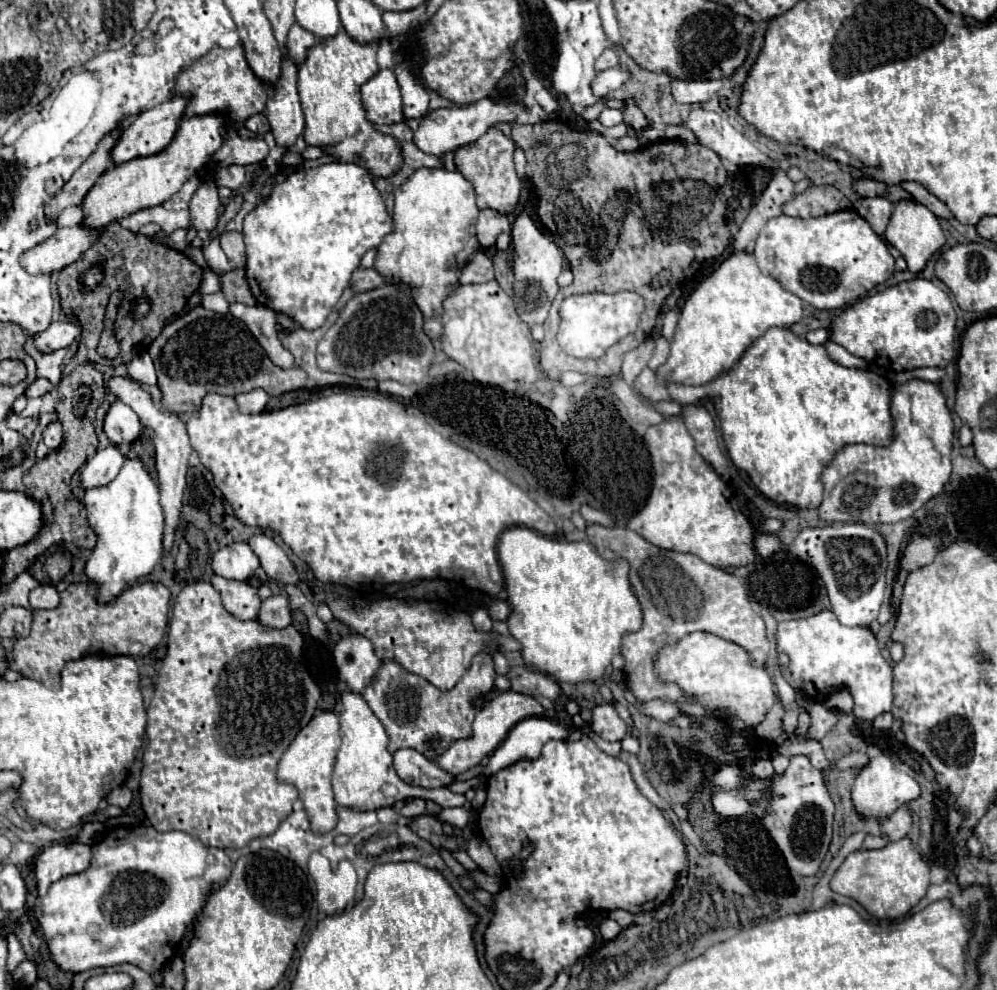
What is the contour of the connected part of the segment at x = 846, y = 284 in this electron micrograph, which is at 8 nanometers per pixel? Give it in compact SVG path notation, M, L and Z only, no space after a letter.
M839 210L819 218L771 218L755 242L755 262L785 290L819 310L835 310L867 296L895 272L895 260L885 242L855 210Z

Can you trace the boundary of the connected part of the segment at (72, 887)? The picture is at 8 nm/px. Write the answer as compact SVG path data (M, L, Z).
M137 824L123 830L107 830L91 846L91 864L85 872L53 882L43 898L35 902L35 918L51 950L53 962L65 972L85 972L99 966L135 964L149 974L157 974L171 960L175 946L187 926L195 920L213 884L227 882L233 862L219 848L203 846L185 832L157 832L153 826Z

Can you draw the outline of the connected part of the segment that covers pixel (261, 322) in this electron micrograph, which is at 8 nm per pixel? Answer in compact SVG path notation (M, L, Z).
M229 304L229 312L245 322L245 326L251 330L251 334L259 340L259 344L265 348L267 356L271 358L273 364L279 368L291 368L293 366L293 356L289 350L283 348L279 334L275 330L275 312L263 306L245 306L245 304Z

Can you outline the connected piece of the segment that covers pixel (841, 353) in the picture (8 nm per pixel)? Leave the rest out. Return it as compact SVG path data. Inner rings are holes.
M827 342L825 348L827 348L829 356L831 356L837 364L841 364L841 366L847 366L847 368L867 368L867 366L869 366L867 360L849 354L843 346L839 346L839 344L835 344L835 342Z

